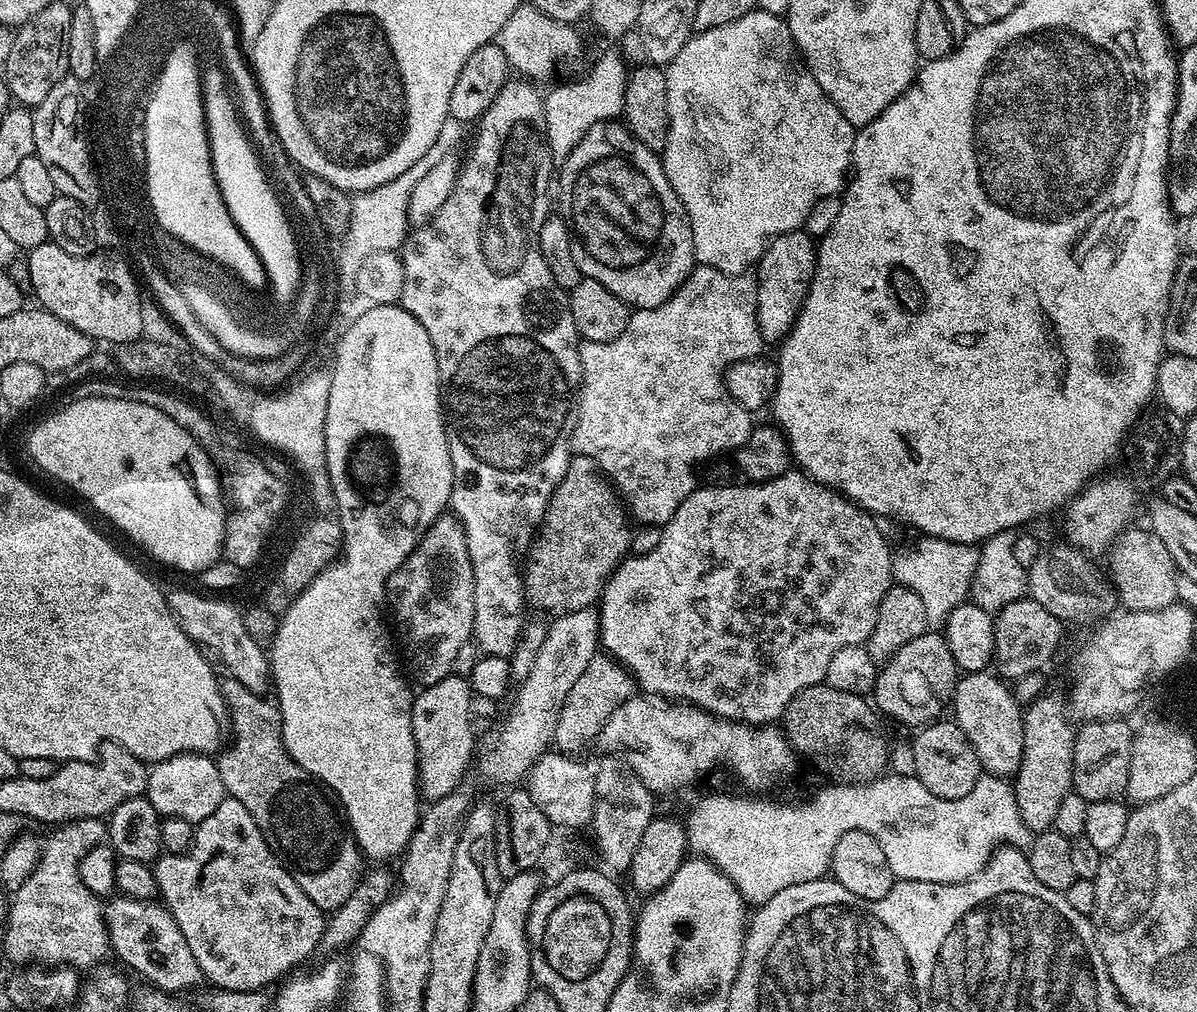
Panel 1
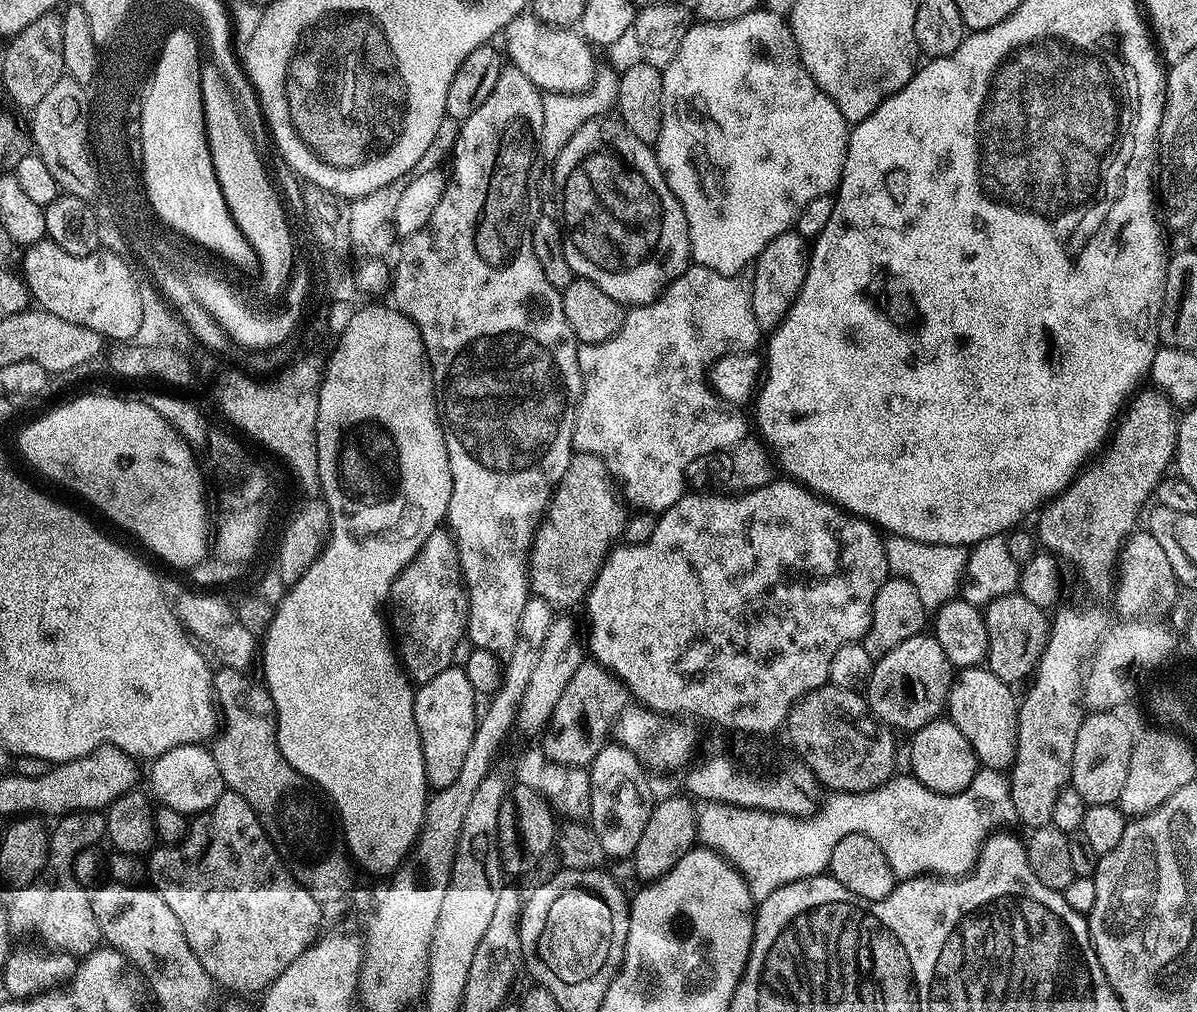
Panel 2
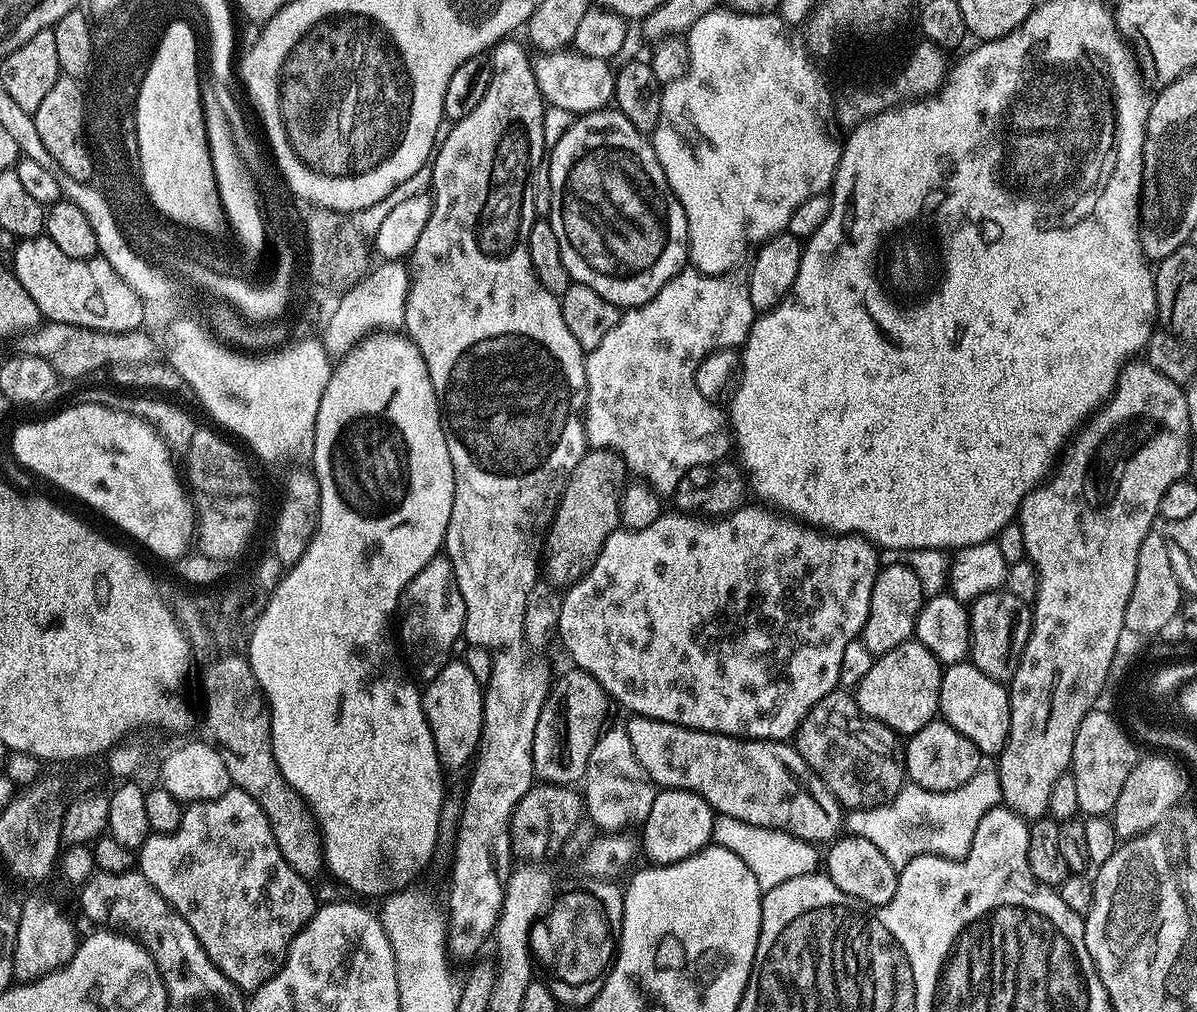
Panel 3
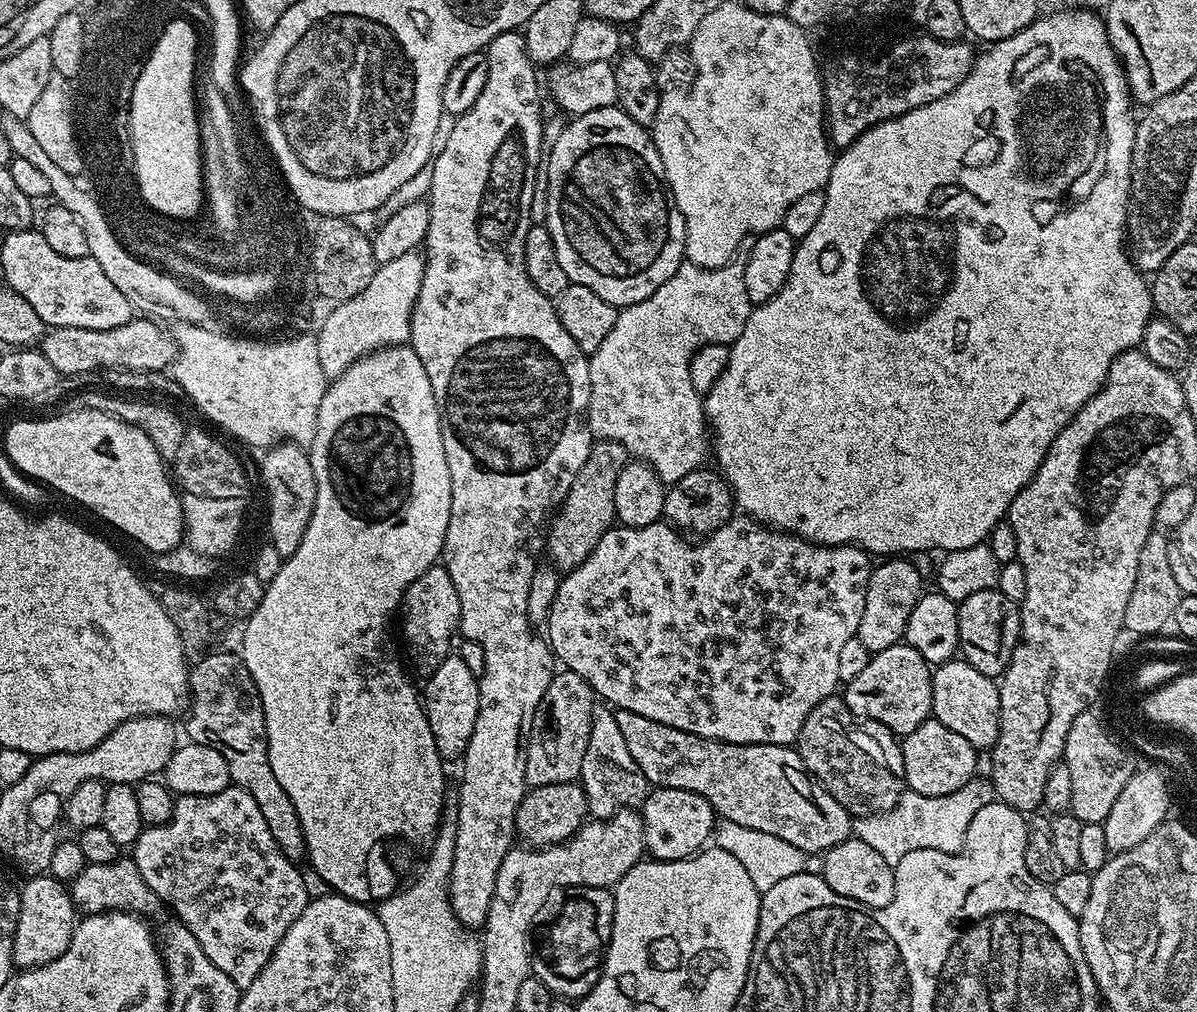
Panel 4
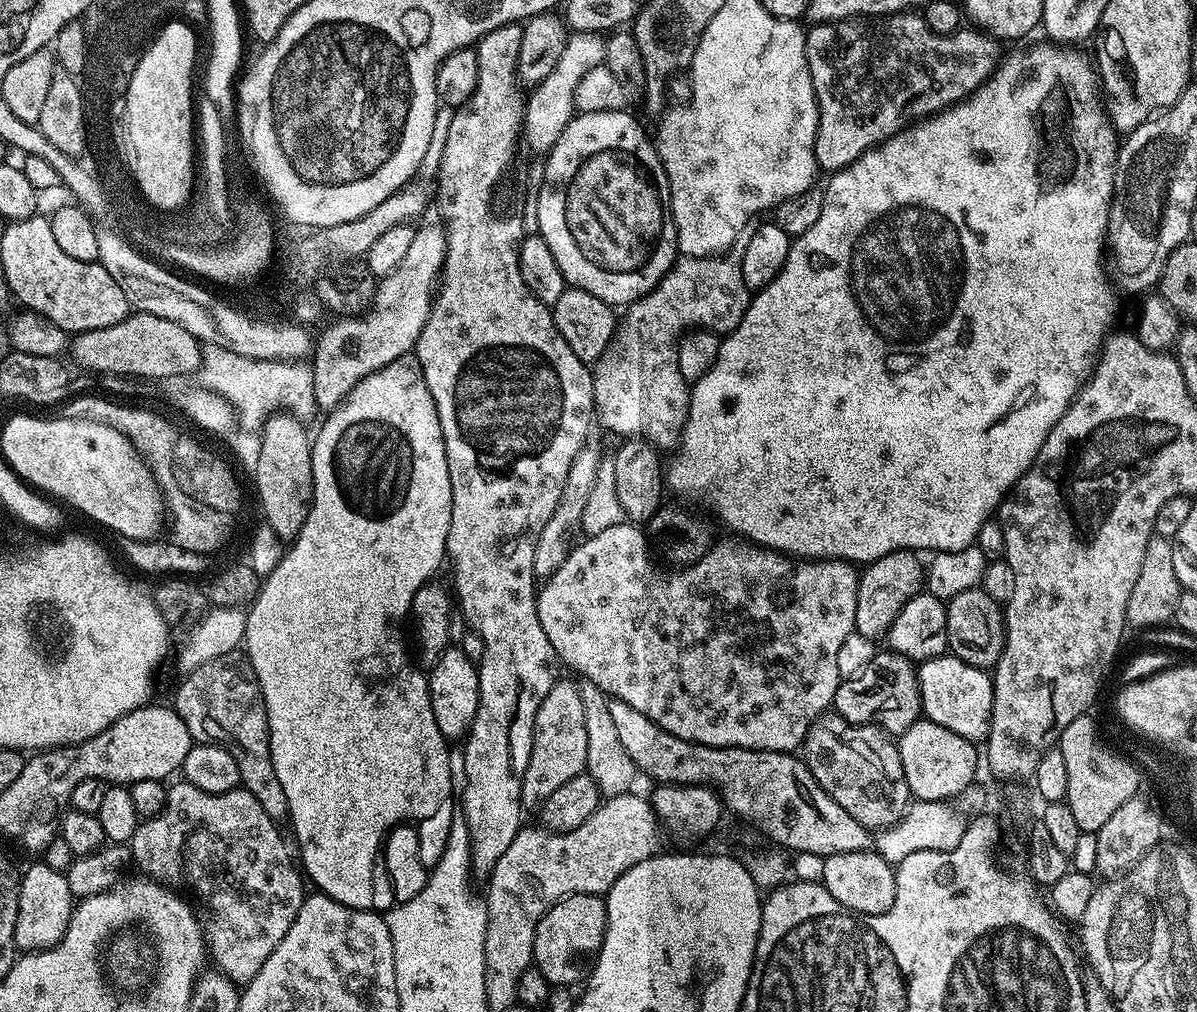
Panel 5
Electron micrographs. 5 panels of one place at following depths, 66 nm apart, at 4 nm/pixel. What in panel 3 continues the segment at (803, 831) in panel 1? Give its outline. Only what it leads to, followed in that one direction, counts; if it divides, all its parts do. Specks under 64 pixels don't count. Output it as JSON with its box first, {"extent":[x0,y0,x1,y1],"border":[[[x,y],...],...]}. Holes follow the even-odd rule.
{"extent":[712,766,1001,890],"border":[[[984,766],[974,774],[974,778],[970,778],[970,782],[958,786],[958,790],[931,792],[925,788],[919,788],[917,784],[905,783],[900,793],[887,804],[849,811],[846,816],[846,828],[851,835],[861,836],[874,842],[874,846],[882,850],[886,862],[890,862],[890,866],[899,870],[919,856],[945,856],[947,860],[962,860],[974,842],[978,822],[982,822],[982,818],[988,811],[1001,807],[1001,804],[1000,773],[993,769],[991,772],[988,766]],[[716,816],[712,827],[713,845],[730,850],[730,854],[738,854],[742,862],[746,862],[746,870],[754,874],[761,890],[774,886],[782,886],[782,882],[790,882],[790,878],[802,878],[813,875],[817,871],[816,863],[821,863],[822,856],[816,853],[817,845],[811,840],[803,840],[789,832],[777,828],[763,828],[742,822],[738,818]]]}

